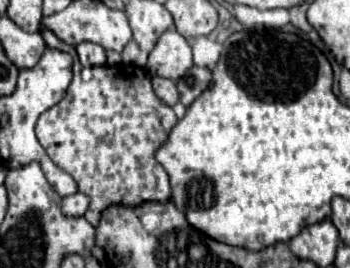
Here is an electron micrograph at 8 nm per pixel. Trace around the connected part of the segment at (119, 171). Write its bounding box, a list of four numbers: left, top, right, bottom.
[35,30,177,226]

